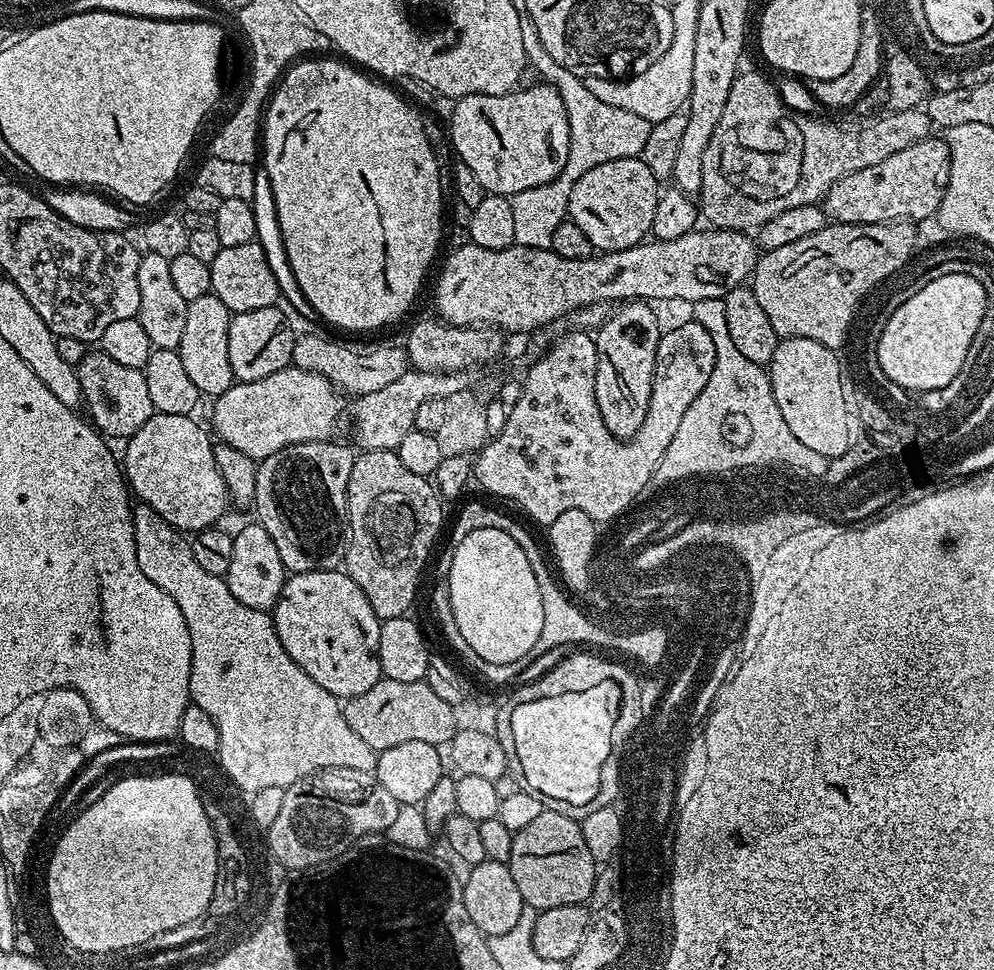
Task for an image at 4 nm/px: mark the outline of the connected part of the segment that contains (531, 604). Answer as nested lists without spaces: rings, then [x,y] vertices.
[[[473,528],[466,538],[462,538],[462,542],[454,545],[451,553],[452,561],[446,577],[450,588],[450,606],[458,630],[466,642],[470,642],[470,649],[486,662],[510,663],[522,658],[537,641],[543,622],[538,578],[534,578],[534,570],[530,570],[530,562],[522,546],[518,546],[510,534],[497,528]]]

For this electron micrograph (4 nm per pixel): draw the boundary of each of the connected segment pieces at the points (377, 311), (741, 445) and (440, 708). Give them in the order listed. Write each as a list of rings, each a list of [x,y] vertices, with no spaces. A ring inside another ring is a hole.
[[[304,58],[293,63],[275,85],[266,111],[262,116],[262,164],[272,187],[272,204],[276,207],[276,224],[280,227],[280,240],[284,243],[284,256],[292,267],[292,276],[300,287],[308,304],[324,320],[349,328],[349,333],[364,334],[371,328],[384,328],[408,312],[408,307],[416,300],[424,275],[440,248],[440,231],[444,228],[444,196],[440,193],[440,164],[432,153],[432,144],[424,133],[420,116],[411,108],[409,101],[399,91],[387,88],[387,83],[377,82],[359,67],[340,60],[320,60],[324,58]]]
[[[718,298],[699,300],[693,305],[692,312],[695,319],[699,320],[702,326],[706,326],[706,330],[714,338],[716,361],[714,374],[710,374],[710,382],[706,382],[706,390],[702,390],[702,394],[694,398],[690,410],[686,410],[682,423],[678,425],[678,434],[674,434],[674,442],[670,442],[672,450],[664,462],[664,468],[668,468],[668,476],[708,472],[708,469],[733,468],[733,465],[746,465],[746,463],[776,466],[776,458],[784,458],[784,438],[794,438],[794,434],[790,431],[790,426],[786,426],[786,418],[782,418],[782,410],[778,410],[778,402],[774,402],[774,390],[768,380],[767,371],[761,365],[750,362],[738,351],[738,346],[734,346],[734,341],[730,338],[730,330],[726,330],[726,306],[723,300]],[[676,446],[678,446],[678,456],[680,456],[680,446],[682,446],[682,456],[688,456],[688,460],[682,460],[682,470],[680,470],[680,462],[676,462],[674,458]]]
[[[381,678],[366,690],[366,694],[349,696],[343,701],[344,717],[350,730],[366,742],[377,754],[406,742],[430,742],[444,746],[457,732],[454,707],[438,698],[424,680],[418,682],[394,682]]]

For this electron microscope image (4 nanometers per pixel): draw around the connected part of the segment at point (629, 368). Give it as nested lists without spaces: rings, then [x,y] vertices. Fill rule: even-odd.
[[[643,300],[621,303],[605,320],[603,326],[594,332],[596,342],[594,394],[598,410],[602,414],[602,422],[606,422],[606,430],[610,430],[610,434],[614,434],[619,440],[626,440],[626,434],[635,437],[632,416],[646,412],[649,398],[652,396],[656,351],[662,335],[660,320],[652,308],[655,307]]]

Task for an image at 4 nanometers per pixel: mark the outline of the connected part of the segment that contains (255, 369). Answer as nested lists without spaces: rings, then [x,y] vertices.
[[[277,306],[231,313],[232,321],[226,347],[230,350],[230,370],[239,383],[258,382],[262,378],[270,378],[270,374],[278,374],[278,370],[292,364],[297,333],[292,332],[282,308]]]

